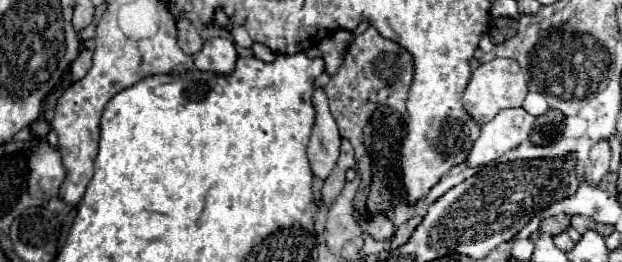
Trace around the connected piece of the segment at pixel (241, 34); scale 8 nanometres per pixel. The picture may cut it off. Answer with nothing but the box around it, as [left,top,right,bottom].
[231,25,253,47]

